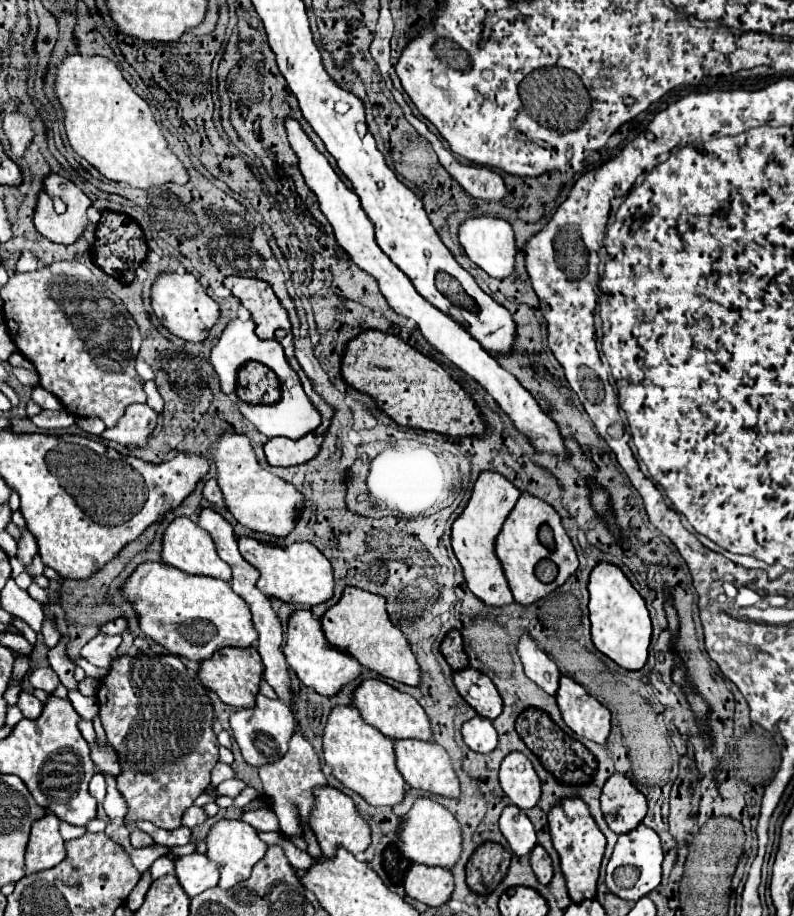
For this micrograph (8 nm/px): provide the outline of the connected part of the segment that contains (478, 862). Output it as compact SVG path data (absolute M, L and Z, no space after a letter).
M485 841L479 845L471 859L467 861L467 885L473 893L487 895L495 889L495 885L505 877L511 855L493 841Z

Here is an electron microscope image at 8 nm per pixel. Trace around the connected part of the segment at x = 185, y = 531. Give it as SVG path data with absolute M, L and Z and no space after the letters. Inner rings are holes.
M175 517L173 523L165 529L163 543L161 543L161 561L191 575L207 575L223 581L231 579L231 567L217 557L211 535L203 531L199 525L195 525L189 517Z

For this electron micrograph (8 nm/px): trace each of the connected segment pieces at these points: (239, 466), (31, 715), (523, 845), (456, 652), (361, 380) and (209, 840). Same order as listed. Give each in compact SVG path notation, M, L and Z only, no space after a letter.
M225 431L221 437L209 447L213 455L213 463L217 467L217 483L225 497L227 509L233 517L247 529L267 535L285 537L295 527L299 517L299 509L303 505L303 495L289 485L287 481L279 479L277 475L265 471L253 453L253 447L245 435Z
M25 691L19 693L17 707L21 709L23 717L27 717L27 719L37 719L41 715L41 711L43 711L43 703L37 701L37 697L33 697L31 693L25 693Z
M507 805L503 809L501 819L499 819L499 829L501 829L503 837L507 839L509 847L517 855L527 855L537 843L535 829L533 829L529 817L517 805Z
M449 631L441 643L441 653L445 657L445 661L451 665L453 671L459 671L459 669L465 669L469 665L469 659L467 659L467 653L463 649L463 639L461 639L461 633L459 631Z
M367 329L367 331L359 333L357 337L353 337L345 347L345 355L341 361L341 375L349 387L369 395L375 401L375 405L385 415L389 415L397 425L423 429L423 431L437 431L437 433L451 435L451 437L479 435L485 429L485 423L481 421L481 415L479 415L471 395L465 393L439 363L435 363L433 359L415 351L411 345L407 345L397 335L389 335L389 333L383 333L377 329Z
M221 819L221 821L217 821L209 829L209 833L205 837L205 843L207 843L207 853L205 855L207 855L209 861L213 861L219 867L219 873L221 873L219 887L223 887L223 889L229 889L229 887L237 885L239 881L245 881L251 875L253 865L267 851L267 845L259 839L257 831L241 819Z

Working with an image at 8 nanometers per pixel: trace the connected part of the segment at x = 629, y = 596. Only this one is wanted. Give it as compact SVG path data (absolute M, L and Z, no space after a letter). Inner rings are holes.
M599 561L589 575L589 615L595 647L627 671L639 671L647 663L651 643L651 619L643 597L625 573L607 561Z

